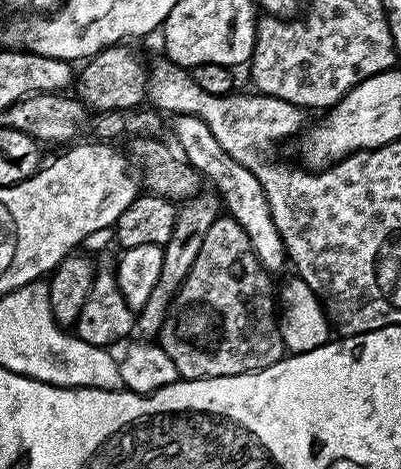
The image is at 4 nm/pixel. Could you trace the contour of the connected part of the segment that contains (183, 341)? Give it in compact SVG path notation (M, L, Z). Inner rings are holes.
M228 214L219 215L218 220L212 222L212 230L204 237L204 246L200 246L200 254L196 254L196 262L192 262L192 270L188 270L188 278L178 287L164 318L160 343L164 354L172 358L181 379L207 380L259 372L282 359L284 349L278 329L276 288L270 285L270 280L271 273L260 266L252 242L248 242L248 234L244 234L242 227Z

